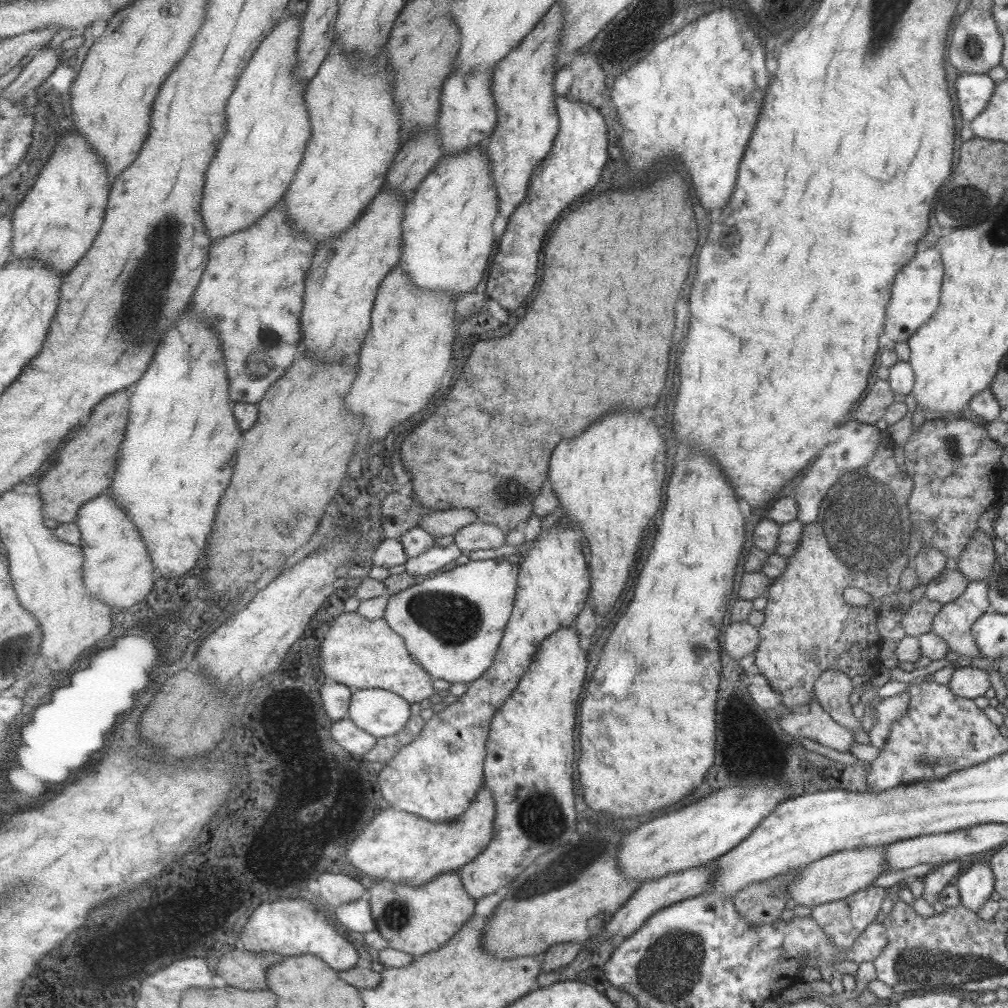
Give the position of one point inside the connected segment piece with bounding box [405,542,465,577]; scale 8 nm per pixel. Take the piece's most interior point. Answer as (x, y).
(435, 558)

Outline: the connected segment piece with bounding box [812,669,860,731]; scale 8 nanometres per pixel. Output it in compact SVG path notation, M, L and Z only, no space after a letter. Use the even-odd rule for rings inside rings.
M833 669L824 670L815 679L812 691L821 709L828 712L837 724L852 731L860 727L860 719L853 715L849 705L852 680L846 674Z

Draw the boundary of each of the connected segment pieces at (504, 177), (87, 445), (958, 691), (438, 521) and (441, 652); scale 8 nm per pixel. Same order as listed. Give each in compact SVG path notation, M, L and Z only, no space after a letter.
M555 4L545 20L534 28L524 42L495 66L493 94L499 109L496 131L489 136L486 151L494 166L500 214L508 220L524 202L533 173L550 155L560 131L557 96L553 82L564 31L564 4Z
M135 383L128 389L114 392L107 399L103 399L87 418L75 436L66 444L54 466L51 466L45 473L42 480L38 482L39 494L44 504L44 515L46 518L52 519L60 523L69 523L76 521L80 515L81 507L97 499L103 493L109 491L114 482L117 468L120 461L121 445L125 443L127 428L130 421L132 411L131 397L137 388Z
M961 664L954 668L946 687L955 696L974 699L977 696L983 696L991 686L987 679L987 673L983 669Z
M449 509L426 514L419 522L433 536L453 536L465 526L479 522L477 513L469 509Z
M503 556L494 560L473 560L462 566L425 579L390 597L385 620L404 637L409 652L431 676L449 683L472 683L492 666L500 650L506 628L516 605L520 580L520 564L513 564Z

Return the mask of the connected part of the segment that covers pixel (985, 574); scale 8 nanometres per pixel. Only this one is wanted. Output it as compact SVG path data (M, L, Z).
M977 527L956 560L957 571L968 582L987 581L996 560L993 553L993 539Z

